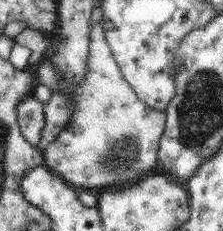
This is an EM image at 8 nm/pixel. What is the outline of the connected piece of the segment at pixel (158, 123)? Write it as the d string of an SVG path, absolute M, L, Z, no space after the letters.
M100 21L92 25L92 31L90 34L90 43L89 43L89 59L87 59L87 75L83 79L83 83L75 89L75 87L69 87L71 90L79 91L76 95L75 100L75 111L70 119L70 122L67 123L67 127L63 127L63 131L52 140L51 143L45 144L42 148L44 152L44 164L52 171L61 176L68 184L72 185L78 191L89 189L95 189L95 187L104 187L105 189L121 189L121 187L129 187L129 185L135 185L139 183L141 177L145 177L147 173L153 173L160 170L160 163L158 162L158 149L161 135L165 131L166 123L166 112L162 112L153 108L150 108L145 102L141 101L137 94L133 91L132 85L123 78L121 70L119 70L119 64L115 61L113 57L113 52L107 43L106 34L113 30L114 24L111 21Z

